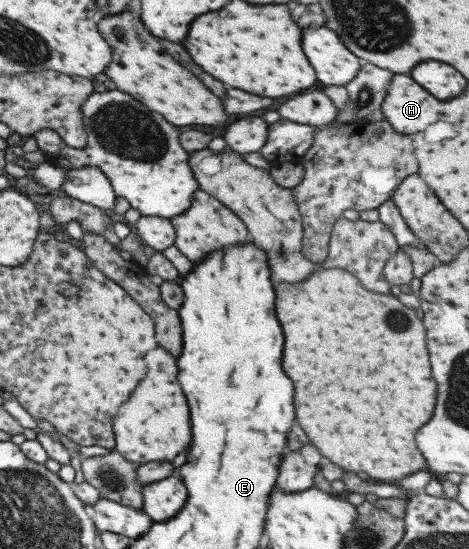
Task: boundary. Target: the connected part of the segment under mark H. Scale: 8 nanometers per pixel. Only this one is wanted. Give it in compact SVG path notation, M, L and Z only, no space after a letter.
M392 76L388 94L382 104L384 119L400 134L414 134L426 130L440 118L440 100L428 94L410 76Z

